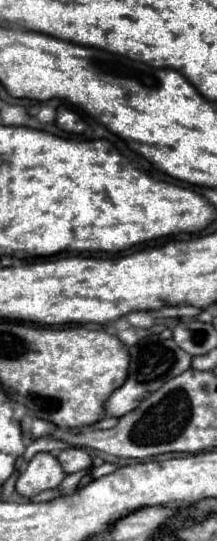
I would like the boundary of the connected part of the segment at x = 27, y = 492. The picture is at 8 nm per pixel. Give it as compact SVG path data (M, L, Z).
M39 452L27 464L27 470L17 478L17 494L21 498L33 498L43 490L57 488L63 482L65 474L55 456Z

